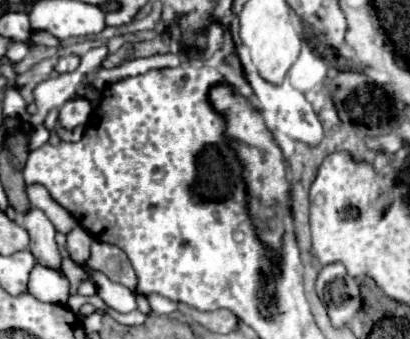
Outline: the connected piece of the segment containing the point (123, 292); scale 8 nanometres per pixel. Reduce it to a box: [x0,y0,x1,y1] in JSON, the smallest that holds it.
[91,272,137,312]

